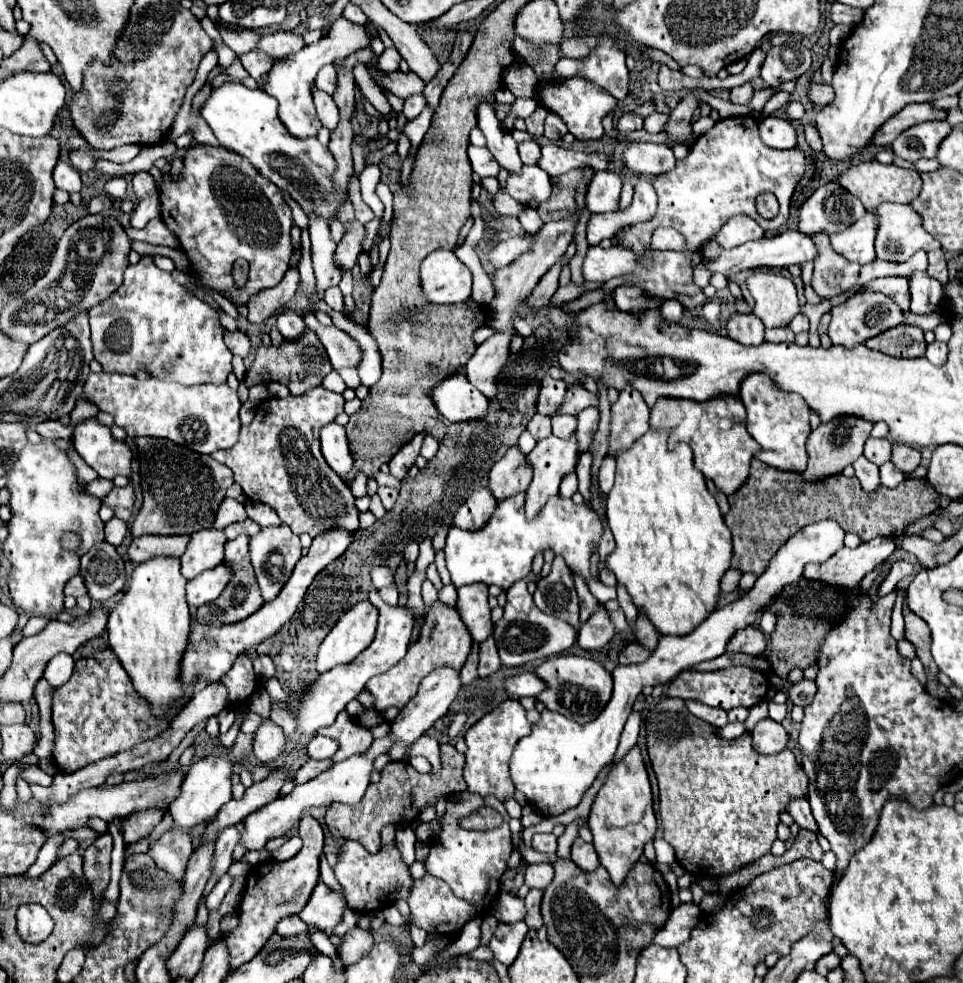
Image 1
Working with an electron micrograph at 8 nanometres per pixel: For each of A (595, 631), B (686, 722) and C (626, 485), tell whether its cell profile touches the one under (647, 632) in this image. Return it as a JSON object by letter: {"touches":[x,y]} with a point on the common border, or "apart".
{"A":"apart","B":"apart","C":{"touches":[650,620]}}

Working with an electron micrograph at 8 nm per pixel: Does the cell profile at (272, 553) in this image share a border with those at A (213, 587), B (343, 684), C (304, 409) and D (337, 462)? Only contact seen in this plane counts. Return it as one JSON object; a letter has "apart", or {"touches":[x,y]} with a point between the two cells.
{"A":"apart","B":"apart","C":{"touches":[290,529]},"D":"apart"}

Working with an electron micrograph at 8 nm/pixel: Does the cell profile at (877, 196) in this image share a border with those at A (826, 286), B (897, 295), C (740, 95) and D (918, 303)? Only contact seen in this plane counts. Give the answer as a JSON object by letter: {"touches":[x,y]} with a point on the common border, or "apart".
{"A":"apart","B":"apart","C":"apart","D":"apart"}

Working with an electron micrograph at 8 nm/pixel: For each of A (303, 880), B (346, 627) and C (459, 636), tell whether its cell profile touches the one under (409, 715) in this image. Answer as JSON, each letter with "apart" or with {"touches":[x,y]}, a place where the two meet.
{"A":"apart","B":"apart","C":{"touches":[424,679]}}

